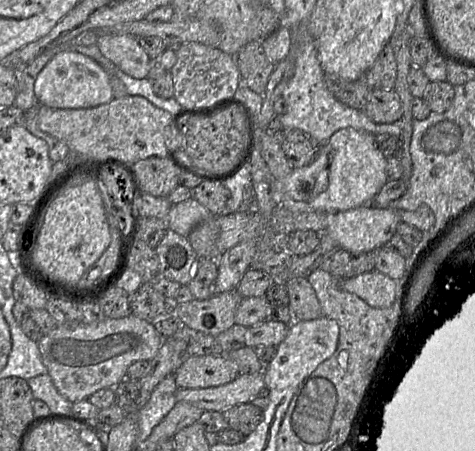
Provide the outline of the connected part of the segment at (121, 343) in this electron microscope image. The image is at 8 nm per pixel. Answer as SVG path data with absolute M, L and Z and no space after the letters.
M132 314L98 323L58 325L37 342L47 374L58 392L72 403L88 399L100 389L115 388L126 379L129 366L136 361L152 360L162 343L153 323Z

